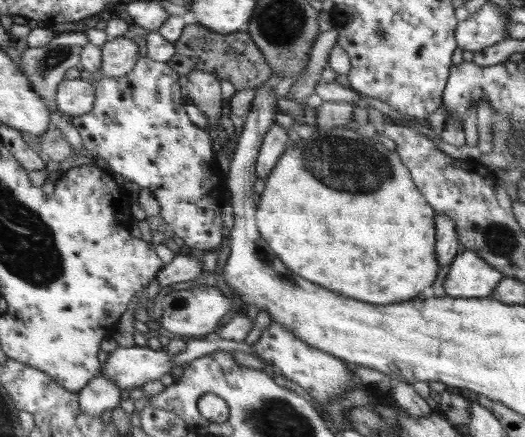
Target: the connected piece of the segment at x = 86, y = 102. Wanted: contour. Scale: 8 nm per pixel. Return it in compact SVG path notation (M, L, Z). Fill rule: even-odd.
M82 78L67 79L58 89L59 112L66 116L83 116L96 107L97 84Z

